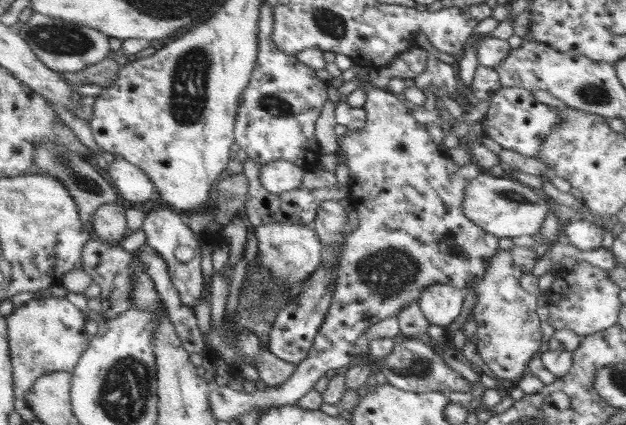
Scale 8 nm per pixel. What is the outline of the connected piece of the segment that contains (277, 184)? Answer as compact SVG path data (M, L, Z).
M274 161L268 165L260 165L262 187L274 195L282 195L282 193L300 189L304 173L306 173L304 169L300 169L298 165L290 161Z

